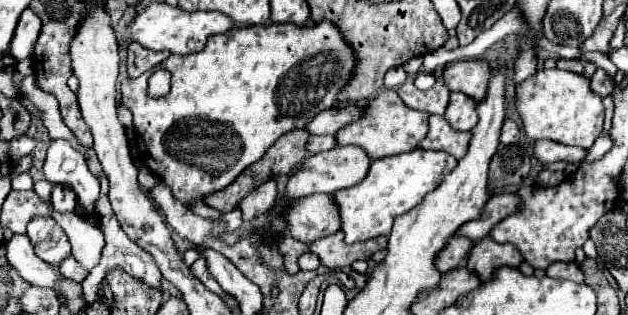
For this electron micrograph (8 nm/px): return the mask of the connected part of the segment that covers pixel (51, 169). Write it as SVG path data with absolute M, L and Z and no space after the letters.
M53 141L47 149L43 167L47 181L63 181L73 185L77 193L75 213L93 217L95 199L99 199L99 181L91 175L85 159L65 141Z

